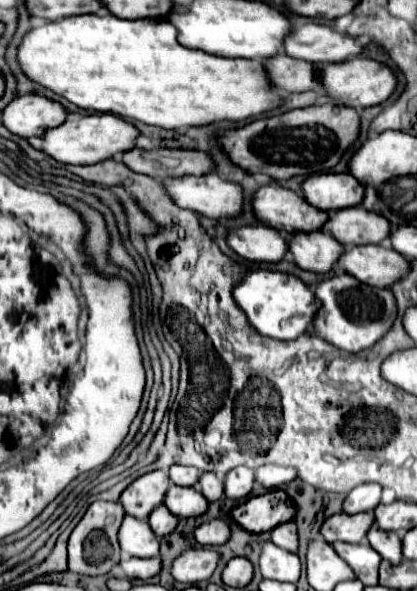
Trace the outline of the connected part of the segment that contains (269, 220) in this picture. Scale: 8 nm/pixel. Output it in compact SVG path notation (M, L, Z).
M277 183L263 185L251 199L253 215L259 223L283 233L319 231L327 213L305 203L301 195Z

